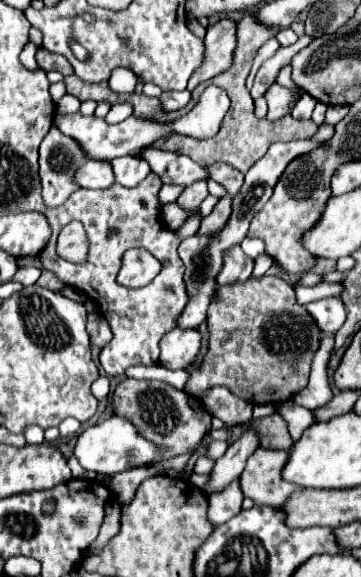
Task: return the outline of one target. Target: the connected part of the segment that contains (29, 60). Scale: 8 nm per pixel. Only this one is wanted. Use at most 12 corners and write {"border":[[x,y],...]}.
{"border":[[34,42],[24,46],[20,60],[29,70],[39,69],[35,61],[36,46]]}

